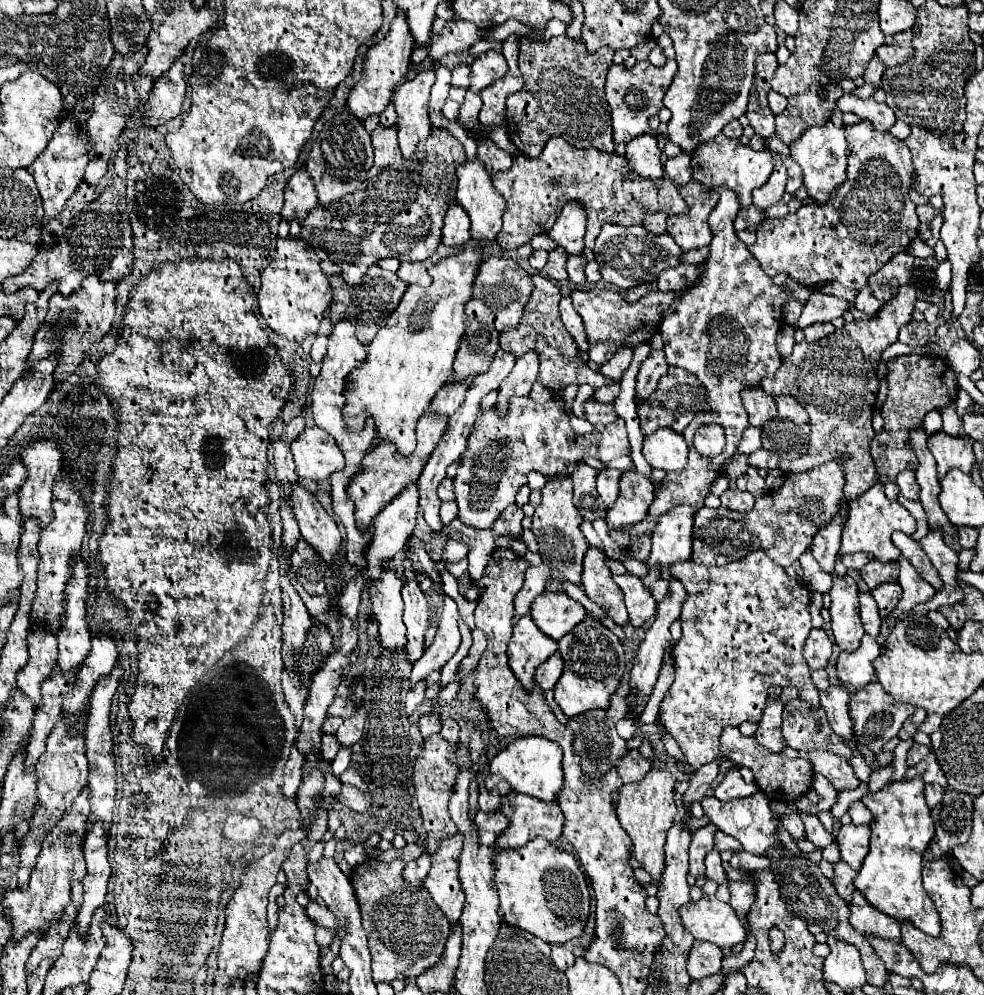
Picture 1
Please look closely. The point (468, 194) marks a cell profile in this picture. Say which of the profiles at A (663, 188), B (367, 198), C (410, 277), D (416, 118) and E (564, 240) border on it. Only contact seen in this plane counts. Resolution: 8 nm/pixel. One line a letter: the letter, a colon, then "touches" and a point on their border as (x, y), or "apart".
A: touches (503, 207)
B: touches (457, 179)
C: apart
D: apart
E: apart

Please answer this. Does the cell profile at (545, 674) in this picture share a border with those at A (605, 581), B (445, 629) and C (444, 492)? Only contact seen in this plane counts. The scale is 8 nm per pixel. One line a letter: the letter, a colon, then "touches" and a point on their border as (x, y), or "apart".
A: apart
B: apart
C: apart

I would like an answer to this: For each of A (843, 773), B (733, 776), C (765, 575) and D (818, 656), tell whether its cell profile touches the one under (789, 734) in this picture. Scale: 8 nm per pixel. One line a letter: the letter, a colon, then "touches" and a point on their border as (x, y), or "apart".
A: touches (831, 752)
B: apart
C: touches (808, 704)
D: apart

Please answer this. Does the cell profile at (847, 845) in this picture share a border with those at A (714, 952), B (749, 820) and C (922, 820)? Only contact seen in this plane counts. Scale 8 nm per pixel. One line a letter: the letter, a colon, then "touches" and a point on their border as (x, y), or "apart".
A: apart
B: apart
C: touches (868, 848)

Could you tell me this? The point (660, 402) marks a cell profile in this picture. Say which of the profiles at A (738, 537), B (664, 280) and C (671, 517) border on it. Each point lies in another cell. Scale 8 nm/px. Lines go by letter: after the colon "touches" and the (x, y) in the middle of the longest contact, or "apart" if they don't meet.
A: apart
B: apart
C: apart

